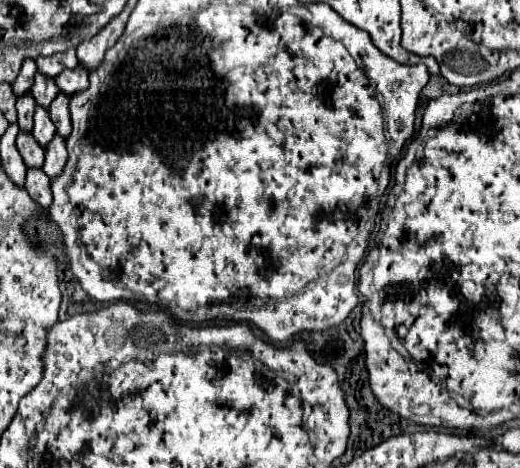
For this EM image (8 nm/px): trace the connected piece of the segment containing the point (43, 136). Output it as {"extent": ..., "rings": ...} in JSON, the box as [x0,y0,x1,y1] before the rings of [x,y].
{"extent":[32,106,56,148],"rings":[[[36,106],[32,136],[36,138],[36,142],[38,142],[42,148],[46,148],[48,142],[54,138],[54,134],[56,134],[56,126],[52,124],[48,112],[46,112],[42,106]]]}

